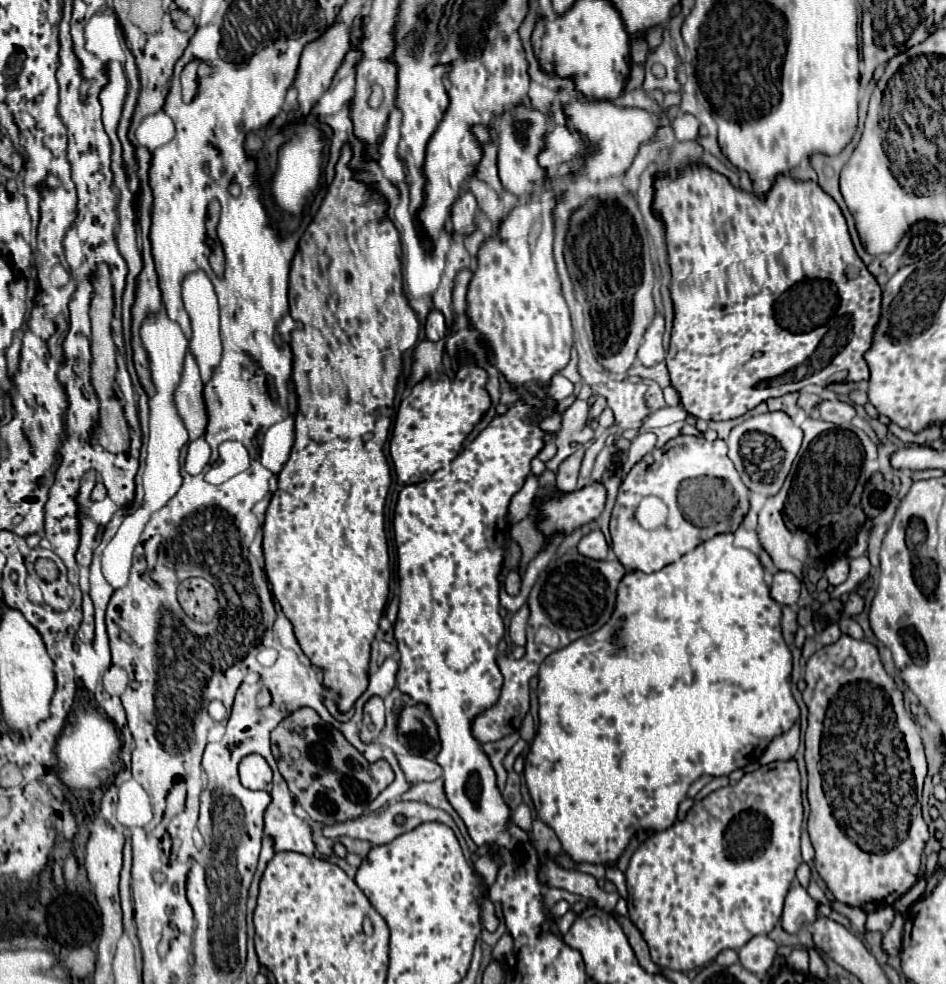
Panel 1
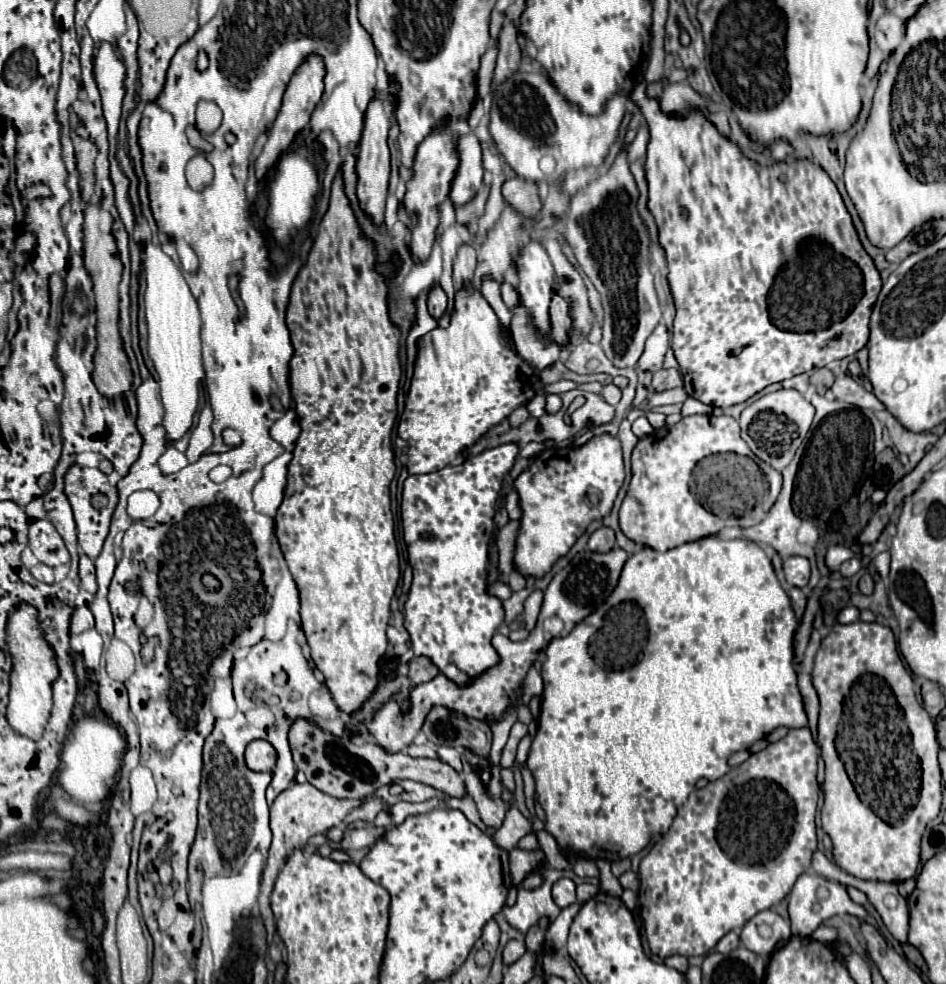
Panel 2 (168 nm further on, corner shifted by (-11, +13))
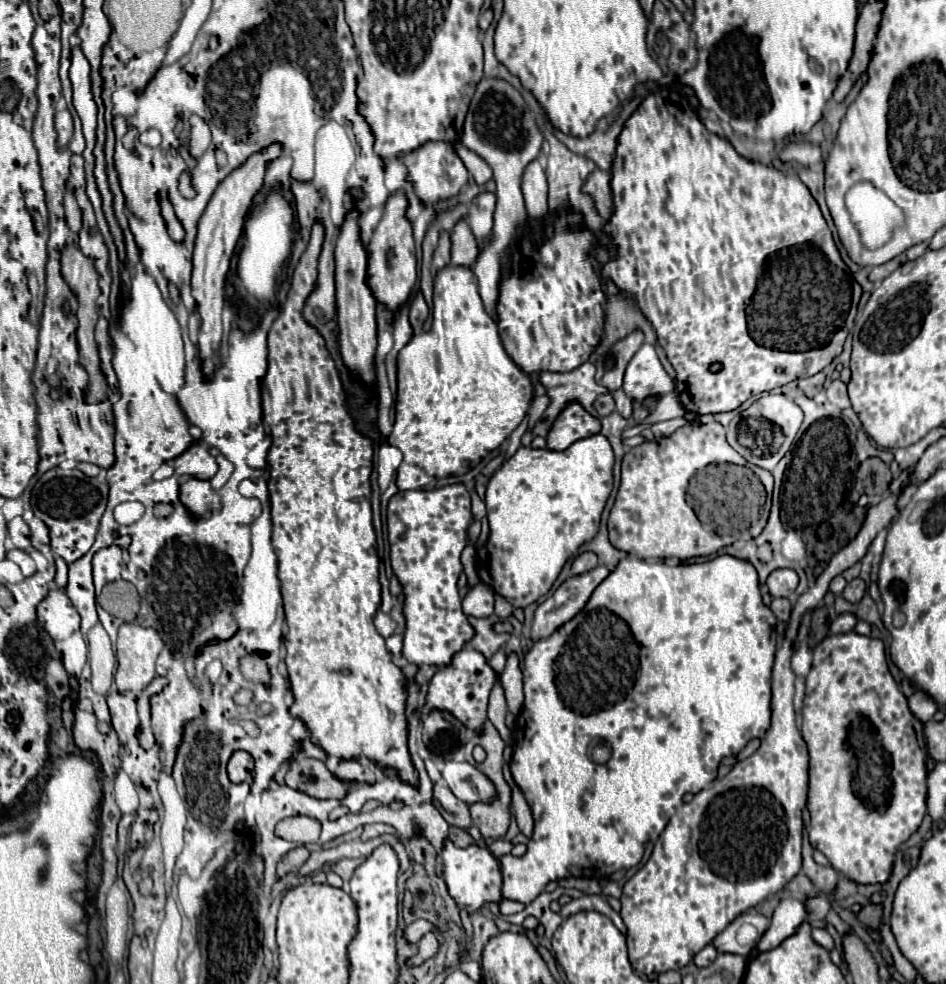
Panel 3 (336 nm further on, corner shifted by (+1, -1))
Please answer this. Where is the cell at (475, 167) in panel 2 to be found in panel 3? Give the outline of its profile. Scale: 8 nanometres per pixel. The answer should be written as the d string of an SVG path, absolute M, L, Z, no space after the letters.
M446 142L424 144L422 148L418 148L414 152L406 152L406 156L400 156L400 162L408 170L406 180L412 184L412 190L424 202L438 202L438 200L452 198L468 182L468 170L466 170L466 166L456 156L454 146L446 144Z

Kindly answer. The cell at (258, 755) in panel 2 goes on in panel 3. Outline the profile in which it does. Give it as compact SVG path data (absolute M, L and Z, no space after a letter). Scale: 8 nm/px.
M236 750L230 760L228 760L228 778L236 784L250 780L250 774L254 770L254 758L244 752L244 750Z

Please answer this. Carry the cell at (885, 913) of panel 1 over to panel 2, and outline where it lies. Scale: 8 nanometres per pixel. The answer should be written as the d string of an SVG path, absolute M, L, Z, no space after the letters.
M802 874L802 878L798 878L798 882L794 884L792 892L790 892L790 900L788 900L788 912L790 912L790 922L792 922L792 934L794 936L810 936L818 926L822 926L822 922L826 918L832 916L844 916L844 914L852 914L856 918L866 918L868 910L860 904L854 904L846 892L846 888L842 884L830 882L822 876L816 874Z

